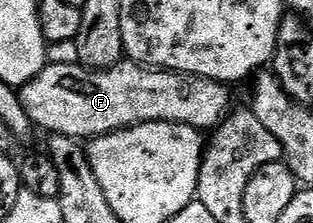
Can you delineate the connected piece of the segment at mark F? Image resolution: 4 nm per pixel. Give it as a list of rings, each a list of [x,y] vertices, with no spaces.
[[[121,62],[112,68],[92,71],[80,64],[58,66],[47,63],[31,82],[19,89],[22,106],[37,129],[45,128],[45,133],[72,136],[81,142],[91,141],[97,136],[109,136],[111,132],[121,132],[124,128],[133,128],[150,122],[185,124],[197,130],[215,130],[229,119],[233,111],[232,92],[233,89],[229,85],[219,84],[217,80],[153,70],[144,67],[143,64],[131,62]]]

